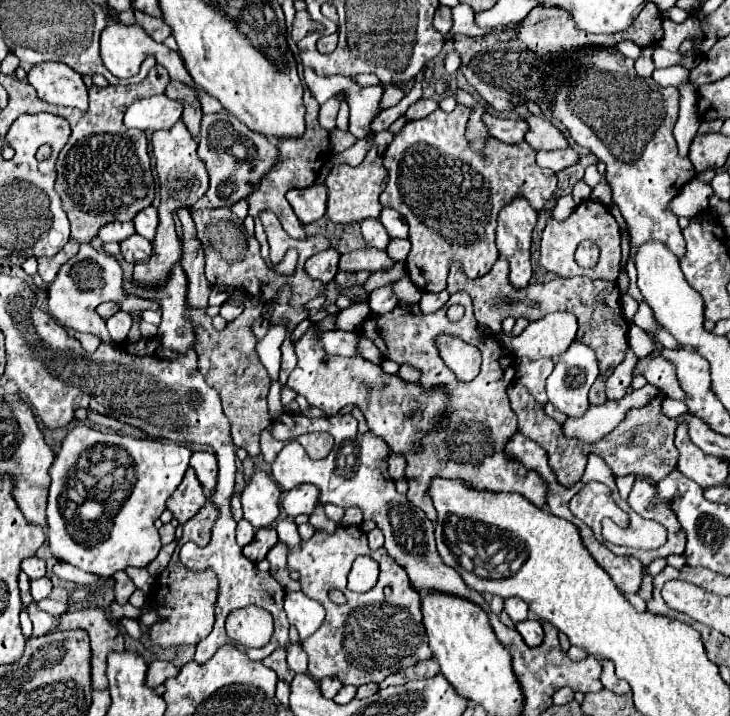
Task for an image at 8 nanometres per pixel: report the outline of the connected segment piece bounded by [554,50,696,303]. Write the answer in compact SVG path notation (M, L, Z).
M598 50L594 56L580 56L580 64L586 78L578 76L570 86L558 88L554 116L564 122L576 144L588 148L606 164L606 178L614 192L612 202L618 204L630 230L627 294L640 303L644 298L637 286L636 250L640 250L644 242L654 240L664 242L676 258L686 254L686 242L678 218L668 212L668 202L696 176L692 162L678 156L672 134L678 120L680 92L662 90L652 78L638 78L634 72L634 60L620 52Z

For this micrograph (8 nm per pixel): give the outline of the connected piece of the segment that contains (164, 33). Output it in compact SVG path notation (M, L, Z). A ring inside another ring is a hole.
M134 10L134 16L136 16L136 24L142 26L146 30L146 34L152 36L156 42L162 42L164 38L170 36L170 26L162 18L148 16L148 14L140 12L140 10Z

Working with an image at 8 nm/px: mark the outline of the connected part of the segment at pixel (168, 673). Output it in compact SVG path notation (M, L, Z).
M154 660L148 664L148 672L146 672L146 686L148 688L156 688L160 684L164 684L168 678L174 678L178 674L178 668L172 662L162 662L162 660Z

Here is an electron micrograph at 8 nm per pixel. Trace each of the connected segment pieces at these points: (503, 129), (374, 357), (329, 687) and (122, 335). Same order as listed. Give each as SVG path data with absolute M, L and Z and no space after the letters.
M486 114L484 122L490 126L490 134L507 144L516 144L524 140L528 124L524 119L496 118Z
M356 332L356 334L360 334L360 354L362 354L366 360L374 362L374 364L382 364L382 354L380 354L380 350L374 346L374 342L368 340L362 332Z
M324 678L319 682L322 695L332 699L342 688L343 684L337 678Z
M116 312L114 316L110 316L110 318L106 320L106 324L108 324L108 332L110 332L112 340L114 340L116 344L122 344L122 342L126 340L128 332L130 332L132 316L126 314L126 312Z

